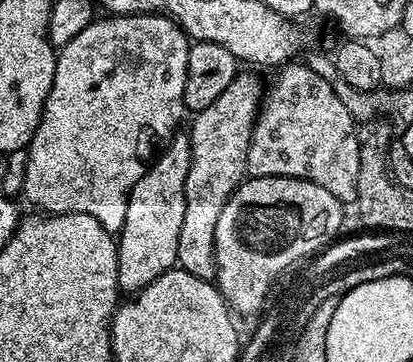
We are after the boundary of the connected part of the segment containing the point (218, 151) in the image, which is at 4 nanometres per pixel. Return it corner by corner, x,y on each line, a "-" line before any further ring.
239,71
228,90
224,90
208,110
197,112
193,117
194,125
188,129
192,166
186,179
184,226
180,226
177,267
209,281
215,279
218,271
214,257
216,222
220,218
220,210
224,210
228,198
247,175
248,146
260,111
258,80
250,72
253,71

